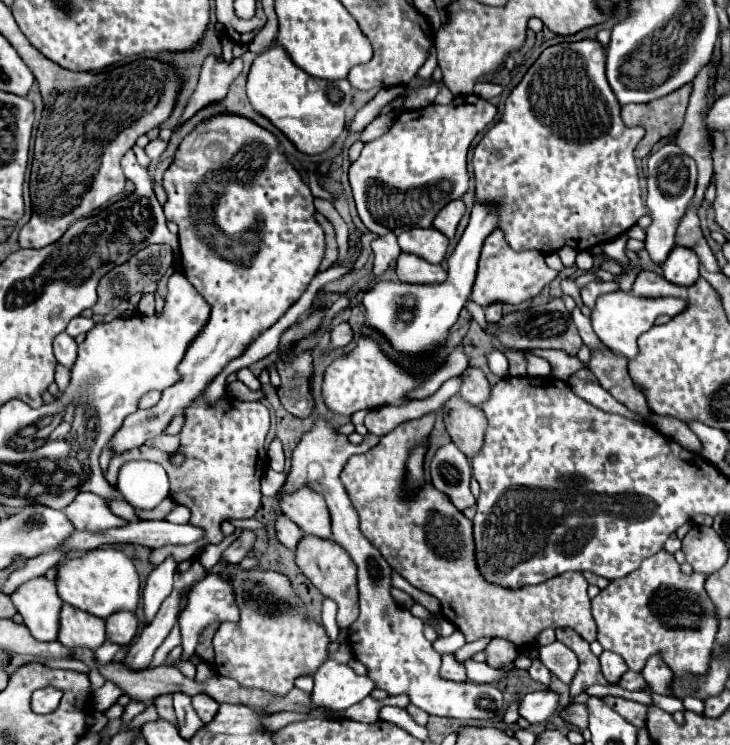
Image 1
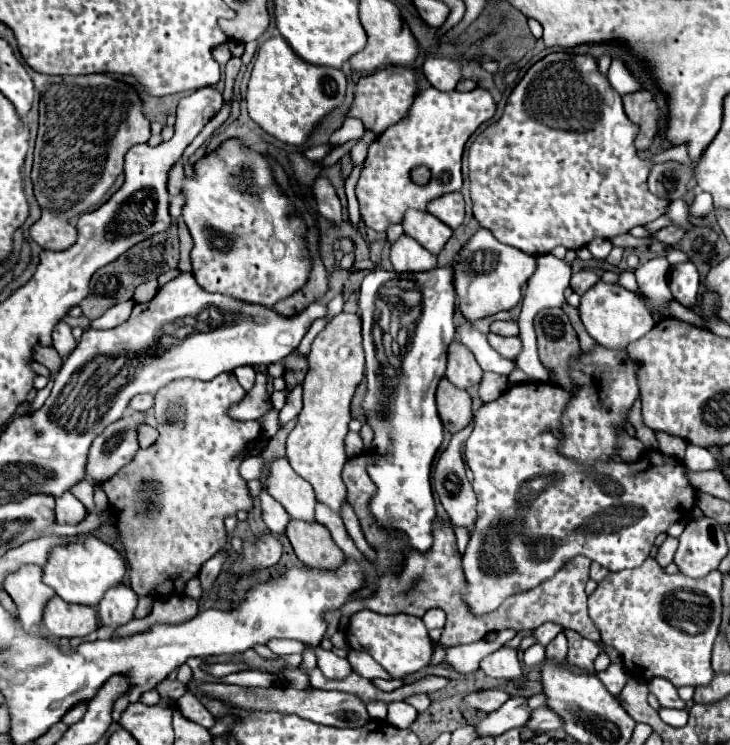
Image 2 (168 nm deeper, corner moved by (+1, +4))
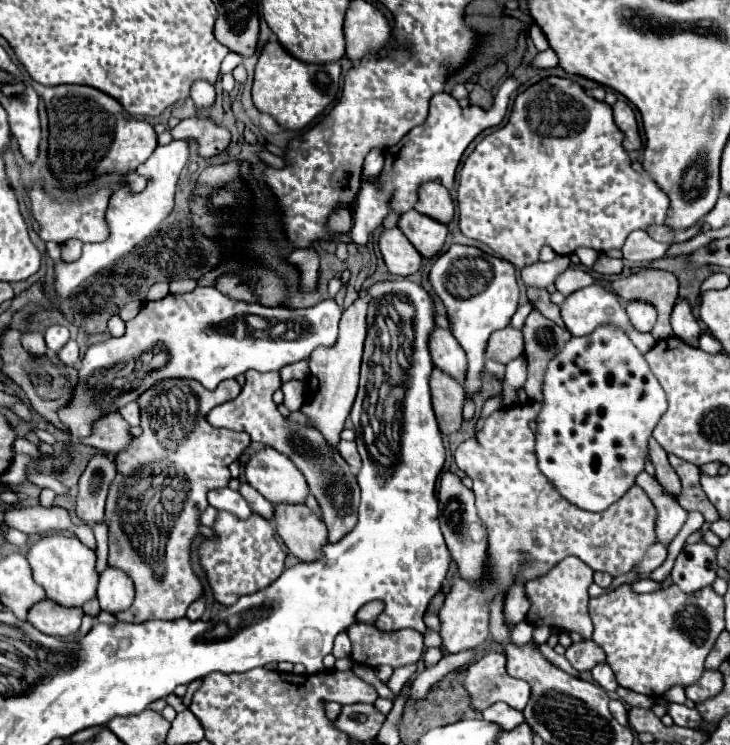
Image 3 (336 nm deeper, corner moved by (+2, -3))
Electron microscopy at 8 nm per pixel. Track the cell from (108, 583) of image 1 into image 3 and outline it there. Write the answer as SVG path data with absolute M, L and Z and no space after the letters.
M44 536L40 542L28 548L28 562L36 584L46 590L46 596L62 606L84 606L96 596L98 588L98 570L96 570L96 552L84 546L76 536Z

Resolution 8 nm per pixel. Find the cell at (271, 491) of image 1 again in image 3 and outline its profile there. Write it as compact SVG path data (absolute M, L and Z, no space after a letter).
M228 486L226 488L216 488L216 490L210 490L208 492L208 502L210 506L214 506L216 510L224 510L224 512L230 512L234 514L236 518L250 518L252 510L248 506L248 502L242 498L240 492L236 490L230 490Z

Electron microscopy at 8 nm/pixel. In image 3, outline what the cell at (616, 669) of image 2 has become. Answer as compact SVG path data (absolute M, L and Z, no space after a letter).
M610 700L610 712L620 724L624 724L624 726L628 724L626 722L626 704L622 700Z

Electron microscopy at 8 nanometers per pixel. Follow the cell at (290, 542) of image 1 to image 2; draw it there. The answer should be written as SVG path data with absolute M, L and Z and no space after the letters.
M267 491L259 493L261 499L261 511L263 511L263 521L267 523L269 531L275 535L283 535L285 527L289 523L289 515L287 511L281 507L281 503L277 503Z

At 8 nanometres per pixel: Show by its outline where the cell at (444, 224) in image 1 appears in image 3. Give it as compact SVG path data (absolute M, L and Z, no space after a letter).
M426 182L420 188L420 200L416 204L416 210L420 214L428 214L442 224L450 224L456 214L454 200L440 182Z

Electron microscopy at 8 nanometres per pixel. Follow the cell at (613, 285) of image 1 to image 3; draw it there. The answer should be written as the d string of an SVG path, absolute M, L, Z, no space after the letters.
M568 268L564 274L558 276L558 280L556 280L556 290L558 290L560 294L564 294L564 296L570 296L572 292L576 292L576 290L580 290L580 288L586 288L586 286L590 286L592 282L594 282L594 278L592 278L588 272Z

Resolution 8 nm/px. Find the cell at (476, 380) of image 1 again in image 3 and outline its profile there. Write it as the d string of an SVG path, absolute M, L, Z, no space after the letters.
M436 328L430 338L430 354L436 368L450 374L458 384L464 384L466 378L466 354L456 342L452 332Z

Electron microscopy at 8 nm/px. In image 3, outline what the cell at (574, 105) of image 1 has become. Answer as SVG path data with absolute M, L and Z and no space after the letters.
M560 76L542 78L540 82L532 84L528 90L524 90L522 94L516 96L508 124L494 130L484 140L480 140L476 144L476 148L472 150L472 154L466 158L466 162L460 170L460 186L458 186L458 220L460 220L462 234L490 246L496 256L510 260L518 270L522 270L524 266L530 266L534 260L538 260L540 248L544 248L544 246L550 246L552 250L556 250L562 256L574 254L574 250L580 248L580 246L588 246L588 248L594 248L594 250L600 250L600 252L608 252L610 248L622 248L626 236L634 230L646 230L650 226L662 226L668 218L670 200L664 194L664 190L656 182L652 182L650 176L638 174L638 172L632 170L632 162L630 162L628 152L622 146L622 138L624 138L624 134L622 134L622 130L616 128L610 104L592 98L574 80L560 78Z

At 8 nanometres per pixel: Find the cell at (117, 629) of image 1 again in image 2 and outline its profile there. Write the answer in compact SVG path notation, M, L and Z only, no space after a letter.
M121 583L107 589L99 603L99 617L103 625L125 625L133 619L137 607L137 595L129 585Z

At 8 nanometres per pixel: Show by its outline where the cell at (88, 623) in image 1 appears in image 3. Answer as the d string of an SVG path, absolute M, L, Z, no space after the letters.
M40 600L28 612L28 622L38 628L42 634L72 638L80 630L84 610L82 608L66 608L56 604L54 600Z

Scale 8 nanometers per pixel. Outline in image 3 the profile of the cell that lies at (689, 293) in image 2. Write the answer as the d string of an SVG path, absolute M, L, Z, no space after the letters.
M678 298L670 316L672 330L678 338L688 342L690 346L698 346L698 336L700 336L700 326L692 314L692 306L686 298Z

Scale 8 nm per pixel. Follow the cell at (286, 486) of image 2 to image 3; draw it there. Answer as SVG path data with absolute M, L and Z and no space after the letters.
M266 448L250 456L244 466L246 482L256 488L274 506L282 502L304 504L310 496L310 488L300 470L286 458L286 454Z

